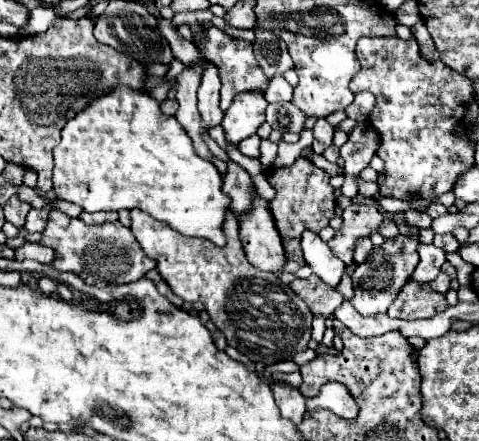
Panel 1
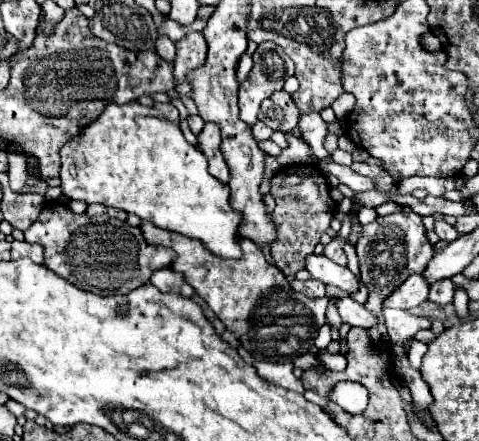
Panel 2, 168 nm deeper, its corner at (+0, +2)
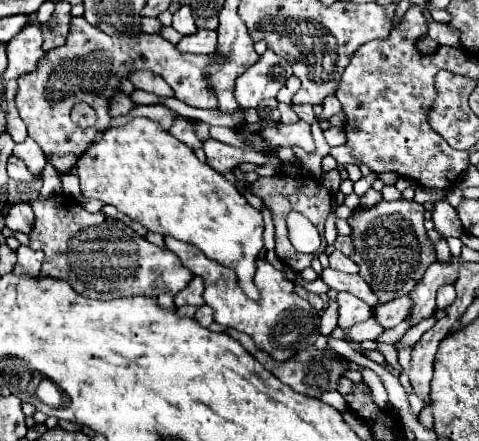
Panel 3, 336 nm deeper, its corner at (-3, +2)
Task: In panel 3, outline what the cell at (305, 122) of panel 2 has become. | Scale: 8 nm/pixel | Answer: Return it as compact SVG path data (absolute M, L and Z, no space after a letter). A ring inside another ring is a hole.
M293 104L293 110L297 112L297 116L301 120L305 120L307 124L313 124L315 122L315 114L313 114L313 106L311 104L301 104L301 106L295 106Z

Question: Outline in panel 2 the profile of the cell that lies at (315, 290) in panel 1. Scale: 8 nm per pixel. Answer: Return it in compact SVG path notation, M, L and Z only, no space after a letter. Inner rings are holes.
M294 280L292 288L308 298L324 298L326 296L326 286L320 280L306 280L306 282Z

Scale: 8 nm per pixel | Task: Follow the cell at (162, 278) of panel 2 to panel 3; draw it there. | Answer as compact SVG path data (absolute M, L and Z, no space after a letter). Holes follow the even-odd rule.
M195 276L189 282L189 286L175 296L175 306L183 306L183 304L193 304L193 306L203 304L203 280L199 276Z

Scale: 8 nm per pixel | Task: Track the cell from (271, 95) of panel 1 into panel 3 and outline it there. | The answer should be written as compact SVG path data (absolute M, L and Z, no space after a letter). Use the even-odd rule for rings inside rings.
M279 102L279 112L281 112L281 122L283 124L293 124L299 120L299 116L291 110L291 104L285 104L285 102Z

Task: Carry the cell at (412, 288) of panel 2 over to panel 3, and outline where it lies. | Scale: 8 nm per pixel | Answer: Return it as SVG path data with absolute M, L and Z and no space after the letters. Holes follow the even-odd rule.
M405 294L405 296L399 296L391 302L385 302L385 304L379 304L377 306L377 322L385 328L393 328L397 326L401 320L407 318L411 310L411 298Z

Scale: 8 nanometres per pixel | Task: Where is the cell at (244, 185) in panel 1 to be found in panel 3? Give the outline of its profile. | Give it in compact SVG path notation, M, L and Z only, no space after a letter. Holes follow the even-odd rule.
M207 138L203 140L203 150L207 156L207 164L219 172L219 174L227 174L231 172L237 164L253 162L253 164L267 164L271 160L271 154L255 152L255 150L241 150L241 148L233 148L227 146L215 138Z

